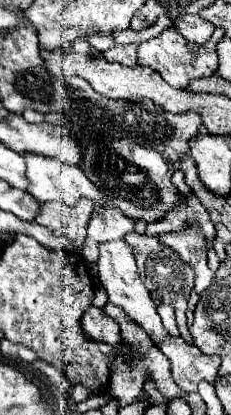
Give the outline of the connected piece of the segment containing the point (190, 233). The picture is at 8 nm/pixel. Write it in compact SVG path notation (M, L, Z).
M188 227L188 229L176 231L172 235L166 233L160 237L160 243L174 249L174 253L178 253L180 259L194 269L194 273L196 273L194 291L196 293L202 293L204 289L208 289L212 285L214 271L206 263L206 243L204 243L200 229Z

